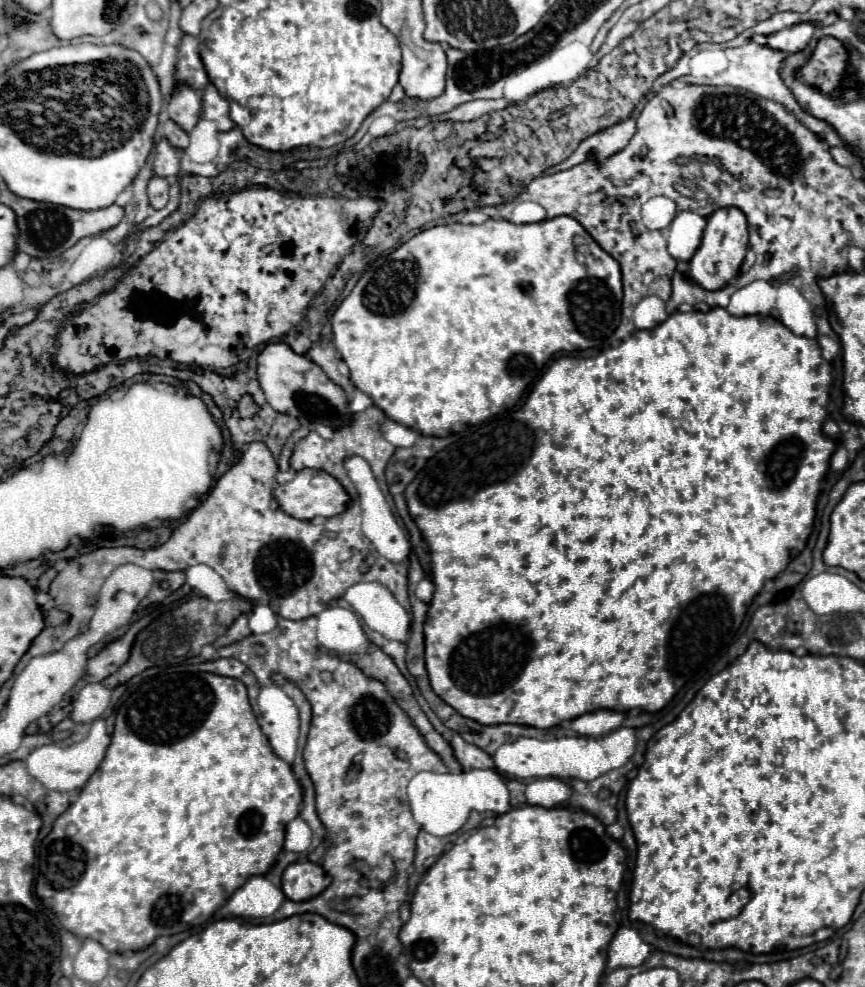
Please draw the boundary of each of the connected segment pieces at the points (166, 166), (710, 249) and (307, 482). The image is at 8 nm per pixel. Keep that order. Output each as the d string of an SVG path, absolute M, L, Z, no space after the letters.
M162 138L156 144L154 174L156 176L164 176L164 178L180 174L180 152L174 146L170 146L170 142L166 138Z
M720 208L708 216L708 226L702 236L702 244L690 260L690 276L706 290L724 288L740 270L740 264L748 250L748 220L740 208Z
M304 468L300 472L296 472L296 478L286 482L286 484L278 484L274 488L274 498L278 502L278 506L298 518L298 520L312 520L316 516L324 516L324 518L332 518L336 514L342 514L348 506L350 506L350 494L344 490L344 486L330 476L324 470L314 470L314 468Z

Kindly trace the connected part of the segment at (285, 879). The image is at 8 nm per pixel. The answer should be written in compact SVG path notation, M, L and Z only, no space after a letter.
M314 862L290 864L282 874L282 890L286 898L294 902L318 896L328 884L330 876L326 876L322 866Z

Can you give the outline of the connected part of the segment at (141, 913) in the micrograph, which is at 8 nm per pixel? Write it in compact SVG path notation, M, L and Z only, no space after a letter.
M196 672L196 674L160 674L160 676L154 676L154 678L148 678L148 680L144 680L144 682L120 704L120 708L118 708L118 712L116 712L112 742L110 742L110 746L108 746L108 750L106 750L106 756L104 756L102 764L98 766L98 770L90 776L90 780L88 780L86 786L82 788L78 800L76 800L62 816L58 816L58 820L54 822L52 832L44 838L44 846L50 850L50 854L40 854L40 864L42 864L40 868L42 868L42 870L38 872L38 898L44 902L46 908L50 908L50 910L58 916L58 920L62 922L62 926L64 926L68 932L72 932L72 934L76 934L76 936L80 936L80 938L92 938L92 940L100 942L100 944L102 944L106 950L110 950L110 952L142 950L142 948L150 946L150 944L154 942L154 938L158 938L158 936L172 936L172 934L184 932L184 930L188 930L188 928L192 928L192 926L200 926L200 924L202 924L202 916L212 916L212 914L246 882L246 878L256 876L256 874L266 874L268 868L276 862L278 854L282 852L282 846L284 846L284 826L298 816L300 804L302 804L302 788L300 788L300 784L296 782L290 764L284 762L282 758L278 758L278 756L274 754L274 750L270 748L270 742L266 740L264 732L260 730L260 724L258 724L258 720L256 720L256 716L254 716L254 712L252 712L250 702L248 702L246 686L244 686L240 680L236 680L236 678L226 678L226 676L218 676L218 674L208 674L208 672Z

